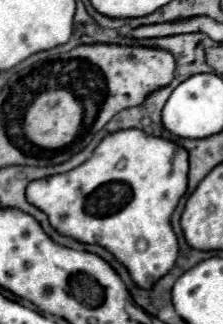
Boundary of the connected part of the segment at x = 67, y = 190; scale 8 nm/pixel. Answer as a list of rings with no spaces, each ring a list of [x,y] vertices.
[[[131,128],[125,132],[109,134],[95,148],[93,156],[71,172],[33,180],[27,186],[27,200],[47,214],[49,224],[67,238],[83,244],[99,244],[107,248],[129,272],[139,288],[149,290],[159,278],[163,278],[177,260],[177,236],[169,224],[169,218],[177,206],[177,200],[187,190],[187,168],[175,168],[177,144],[147,136],[145,132]]]

